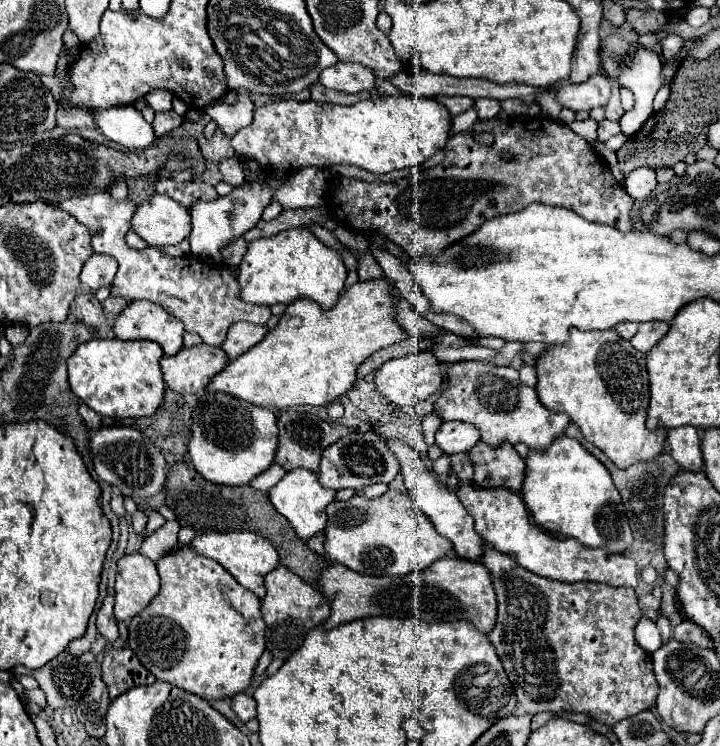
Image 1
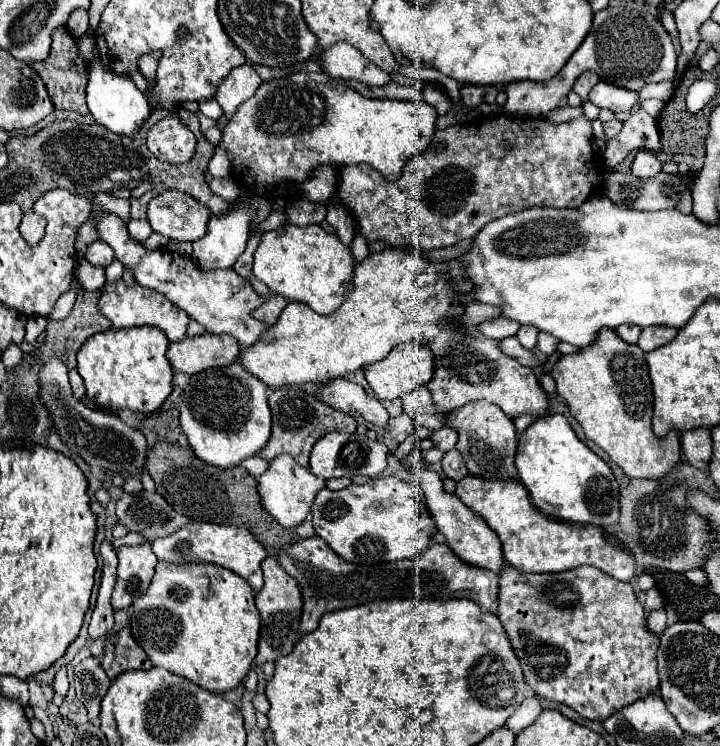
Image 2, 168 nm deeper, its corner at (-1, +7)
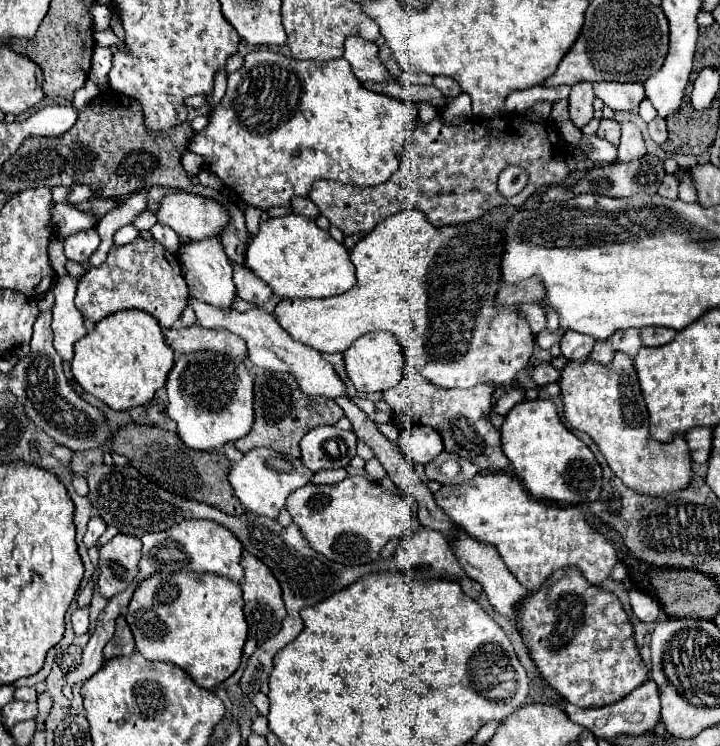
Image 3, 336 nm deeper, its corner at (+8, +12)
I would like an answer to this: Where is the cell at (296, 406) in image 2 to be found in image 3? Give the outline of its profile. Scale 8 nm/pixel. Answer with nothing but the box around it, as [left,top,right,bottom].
[232,372,344,458]

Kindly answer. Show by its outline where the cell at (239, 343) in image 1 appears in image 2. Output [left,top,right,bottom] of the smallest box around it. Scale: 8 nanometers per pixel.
[251,295,287,327]

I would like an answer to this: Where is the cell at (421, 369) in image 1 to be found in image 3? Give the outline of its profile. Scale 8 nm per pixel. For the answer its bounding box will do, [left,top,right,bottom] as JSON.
[344,332,404,392]

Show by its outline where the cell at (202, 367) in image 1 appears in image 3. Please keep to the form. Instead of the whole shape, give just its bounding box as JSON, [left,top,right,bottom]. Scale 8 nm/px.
[164,324,248,360]

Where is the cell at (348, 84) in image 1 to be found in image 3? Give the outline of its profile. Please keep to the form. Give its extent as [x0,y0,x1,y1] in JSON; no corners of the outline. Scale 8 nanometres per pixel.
[344,36,392,82]

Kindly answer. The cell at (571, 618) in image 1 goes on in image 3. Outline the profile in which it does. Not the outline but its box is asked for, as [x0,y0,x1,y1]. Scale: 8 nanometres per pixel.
[518,568,648,708]

